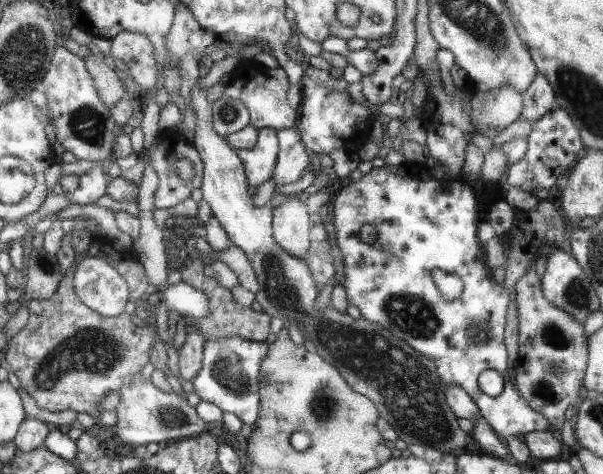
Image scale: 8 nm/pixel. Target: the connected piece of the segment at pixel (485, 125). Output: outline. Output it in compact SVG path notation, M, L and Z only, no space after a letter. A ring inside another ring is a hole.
M513 86L477 92L471 96L470 121L478 131L505 130L520 120L524 112L524 96Z

